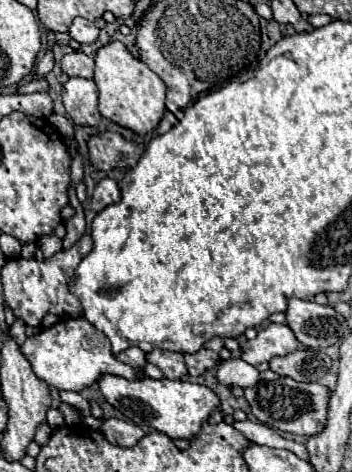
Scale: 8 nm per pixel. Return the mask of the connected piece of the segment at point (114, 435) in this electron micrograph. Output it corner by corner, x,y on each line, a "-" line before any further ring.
108,418
104,420
100,432
108,438
108,442
116,442
120,446
134,446
142,436
144,436
144,430
140,426
136,426
134,422
126,422
126,420
118,420
118,418

